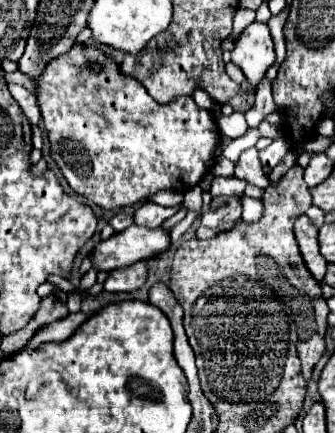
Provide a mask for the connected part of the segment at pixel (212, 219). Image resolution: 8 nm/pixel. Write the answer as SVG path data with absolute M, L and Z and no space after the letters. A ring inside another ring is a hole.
M214 196L208 210L200 214L200 222L202 226L216 228L220 224L240 222L240 214L242 214L242 206L238 196Z

